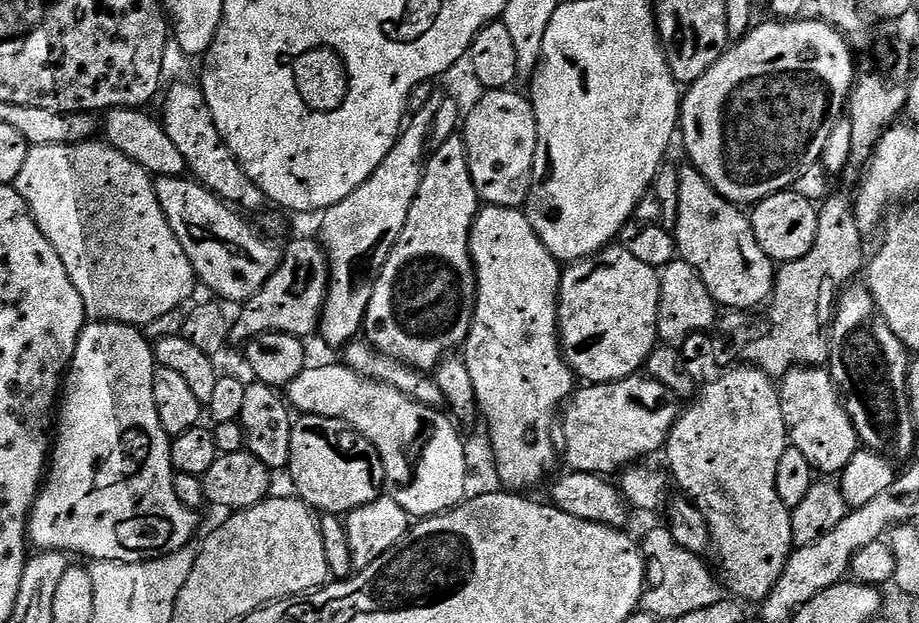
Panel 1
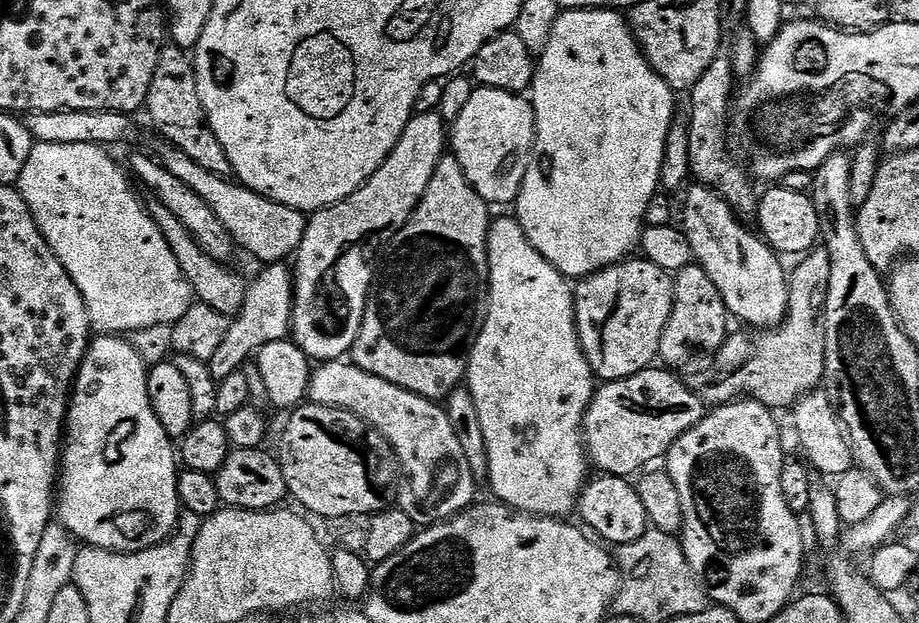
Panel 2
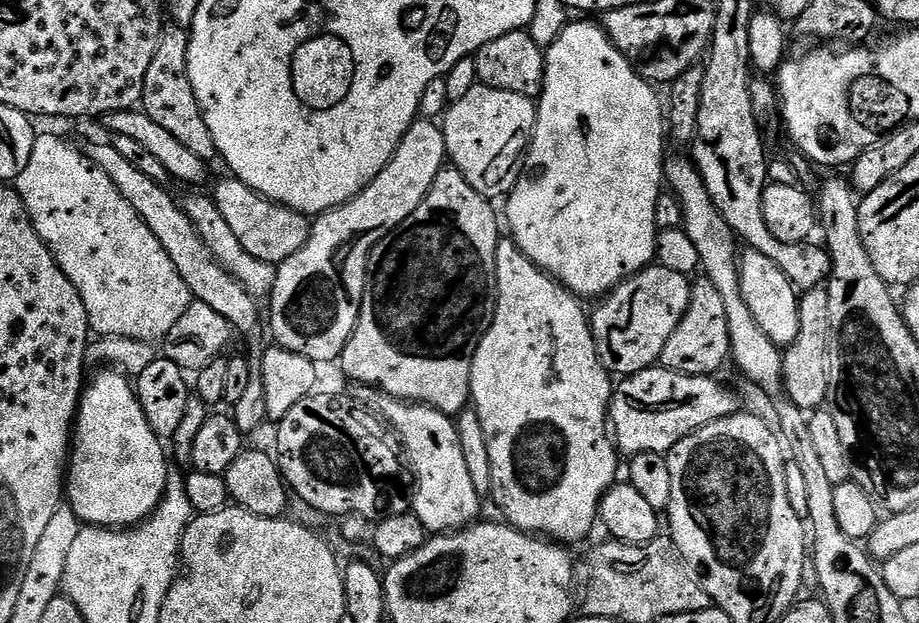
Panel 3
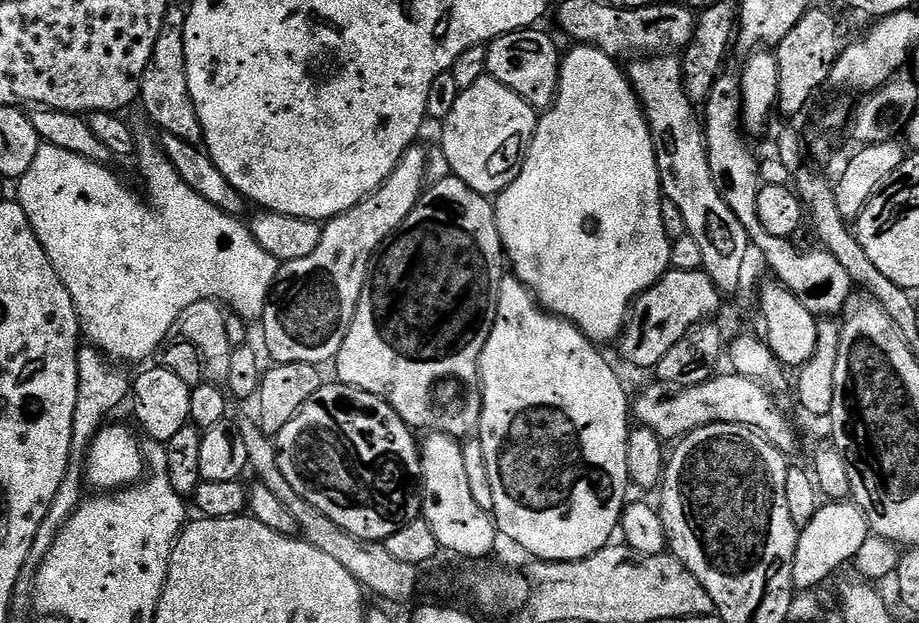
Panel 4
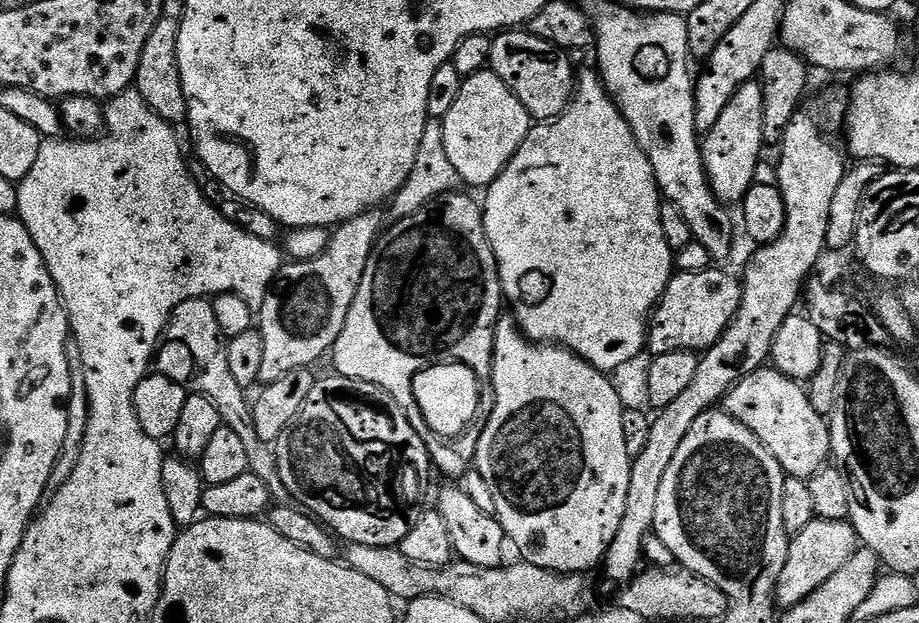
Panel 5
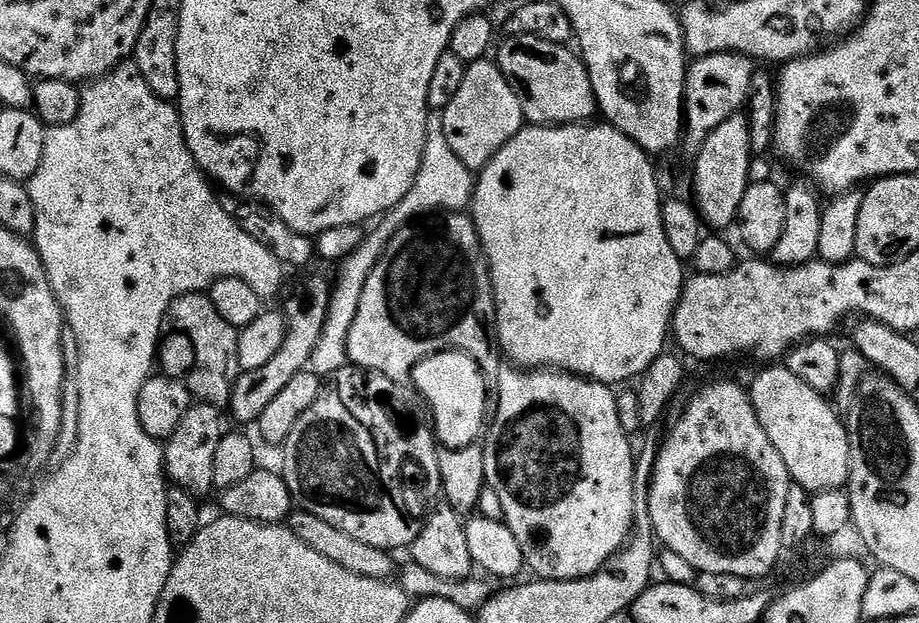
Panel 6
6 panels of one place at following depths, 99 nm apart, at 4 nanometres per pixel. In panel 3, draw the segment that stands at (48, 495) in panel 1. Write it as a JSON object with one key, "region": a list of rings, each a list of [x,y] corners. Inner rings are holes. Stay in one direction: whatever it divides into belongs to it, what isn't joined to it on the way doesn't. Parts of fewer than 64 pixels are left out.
{"region":[[[100,370],[96,377],[91,377],[90,383],[83,389],[80,406],[74,421],[74,439],[70,445],[70,463],[66,468],[66,500],[74,510],[74,514],[79,518],[81,525],[94,528],[110,528],[113,530],[128,530],[137,524],[144,523],[156,507],[164,499],[164,491],[168,489],[168,474],[170,471],[170,456],[164,453],[161,437],[156,435],[156,431],[150,426],[146,414],[140,405],[140,399],[136,396],[136,389],[133,381],[120,370]]]}

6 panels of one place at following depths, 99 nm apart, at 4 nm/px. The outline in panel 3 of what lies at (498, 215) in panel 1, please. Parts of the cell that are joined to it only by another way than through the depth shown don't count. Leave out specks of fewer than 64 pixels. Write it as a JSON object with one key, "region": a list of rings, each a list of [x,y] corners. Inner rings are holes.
{"region":[[[511,238],[501,239],[496,251],[496,313],[490,330],[482,338],[478,350],[474,354],[472,363],[472,398],[471,407],[475,409],[481,420],[482,430],[485,431],[486,447],[490,456],[490,471],[492,473],[491,499],[496,499],[500,512],[505,521],[513,528],[529,534],[539,534],[552,542],[559,542],[564,546],[573,546],[579,540],[584,540],[592,532],[592,527],[597,527],[600,515],[600,503],[607,494],[608,489],[617,483],[616,467],[619,466],[621,457],[610,435],[610,421],[608,418],[608,403],[612,400],[614,391],[613,377],[602,366],[598,358],[598,350],[594,346],[594,334],[590,323],[589,313],[584,312],[576,293],[568,291],[558,280],[552,279],[543,268],[532,263],[526,254]]]}

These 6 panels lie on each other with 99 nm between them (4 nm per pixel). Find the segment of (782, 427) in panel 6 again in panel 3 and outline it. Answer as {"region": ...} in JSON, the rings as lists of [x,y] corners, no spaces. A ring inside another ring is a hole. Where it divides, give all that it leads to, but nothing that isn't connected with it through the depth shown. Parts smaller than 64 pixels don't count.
{"region":[[[653,366],[633,376],[625,376],[615,385],[612,400],[608,403],[610,432],[614,443],[625,457],[631,458],[647,452],[671,452],[673,446],[682,442],[690,434],[697,432],[702,426],[710,426],[710,422],[718,422],[727,416],[741,411],[742,404],[728,388],[723,388],[718,379],[709,376],[694,376],[678,373],[670,368]]]}

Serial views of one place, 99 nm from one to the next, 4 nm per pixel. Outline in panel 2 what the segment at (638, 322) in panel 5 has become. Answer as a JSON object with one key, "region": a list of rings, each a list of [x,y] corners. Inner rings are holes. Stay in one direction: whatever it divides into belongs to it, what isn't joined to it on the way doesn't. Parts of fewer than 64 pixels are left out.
{"region":[[[574,8],[561,11],[554,22],[553,33],[550,34],[544,52],[539,53],[536,60],[536,77],[533,78],[530,89],[530,103],[536,112],[536,142],[532,146],[532,155],[520,192],[514,201],[514,216],[520,221],[522,230],[526,230],[526,238],[530,238],[534,250],[538,250],[538,254],[542,254],[546,262],[553,264],[563,276],[569,278],[583,278],[601,272],[612,264],[629,259],[637,251],[640,233],[646,227],[646,210],[658,195],[662,154],[666,150],[668,131],[674,122],[672,111],[676,108],[677,97],[670,85],[648,64],[644,51],[640,49],[640,43],[632,32],[631,23],[620,16],[623,15],[619,11],[610,8]]]}

